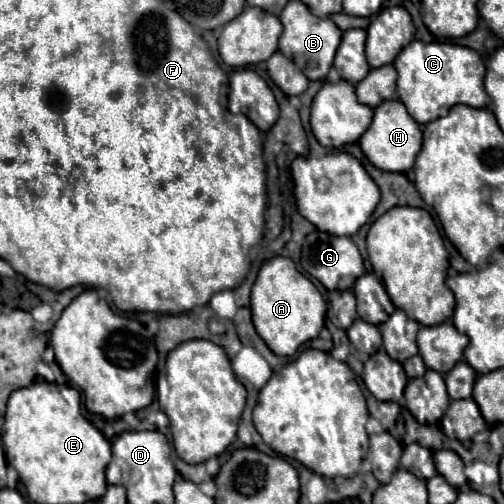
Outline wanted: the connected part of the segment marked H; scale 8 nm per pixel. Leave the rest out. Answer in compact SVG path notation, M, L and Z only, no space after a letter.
M397 99L383 101L381 105L375 107L373 123L359 139L363 153L377 169L387 169L387 171L395 171L395 173L405 173L413 167L415 157L421 151L421 143L423 143L423 133L421 133L419 123L407 113L405 105Z

